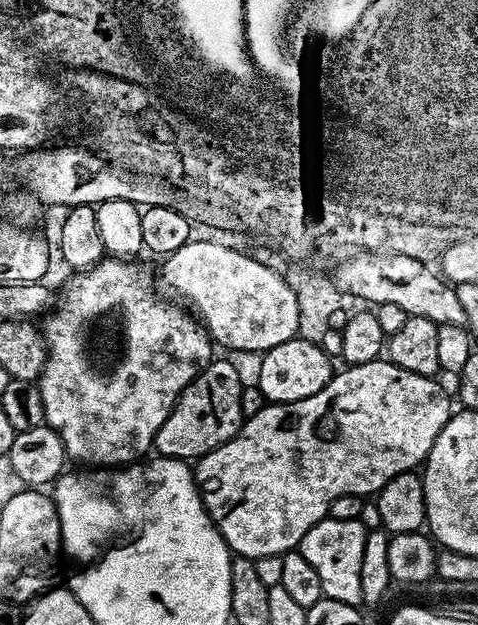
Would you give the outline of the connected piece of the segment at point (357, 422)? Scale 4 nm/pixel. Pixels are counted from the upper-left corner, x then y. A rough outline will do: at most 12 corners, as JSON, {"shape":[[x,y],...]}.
{"shape":[[388,359],[267,403],[196,462],[230,554],[294,552],[451,416]]}

